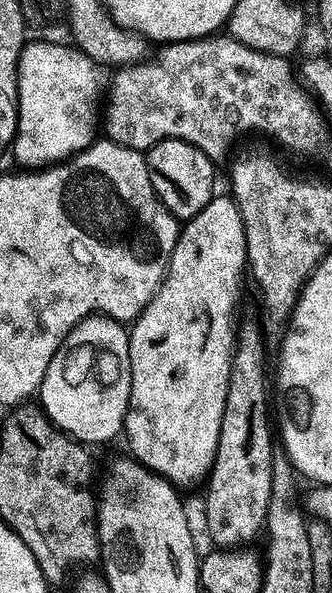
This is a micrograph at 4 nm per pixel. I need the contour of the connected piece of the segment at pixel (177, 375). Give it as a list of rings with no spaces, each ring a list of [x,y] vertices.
[[[222,195],[216,196],[209,203],[209,207],[205,207],[205,211],[201,211],[192,221],[186,222],[182,226],[179,241],[175,245],[175,250],[171,256],[169,262],[169,268],[164,276],[162,285],[159,286],[159,291],[156,293],[155,298],[152,299],[149,304],[147,304],[146,309],[144,309],[143,314],[139,317],[139,320],[134,322],[133,328],[130,330],[131,338],[131,367],[132,367],[132,397],[131,405],[129,407],[129,412],[127,414],[127,419],[125,421],[125,435],[126,438],[129,437],[129,443],[133,453],[131,453],[132,458],[136,460],[140,465],[143,465],[145,468],[150,469],[152,472],[156,473],[159,476],[162,476],[164,479],[170,481],[170,483],[184,487],[183,485],[191,483],[200,478],[202,480],[209,472],[212,466],[215,463],[216,451],[219,449],[220,443],[220,433],[221,427],[224,423],[225,407],[227,406],[228,401],[228,389],[229,383],[232,379],[232,359],[235,357],[235,346],[237,344],[237,320],[235,321],[235,308],[239,305],[239,288],[243,285],[243,273],[245,277],[245,270],[248,268],[249,262],[247,260],[247,222],[243,220],[243,213],[239,210],[238,205],[235,204],[234,200],[230,196],[222,197]]]

